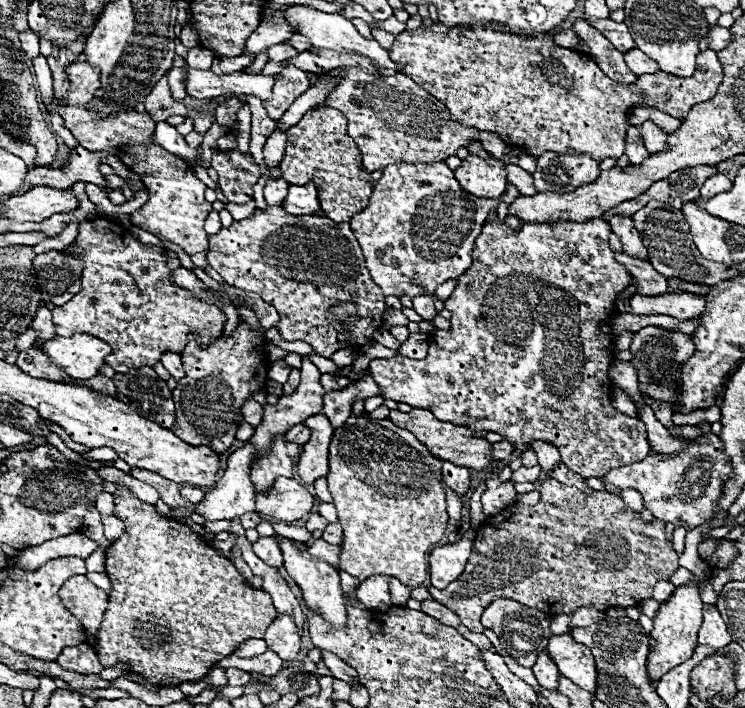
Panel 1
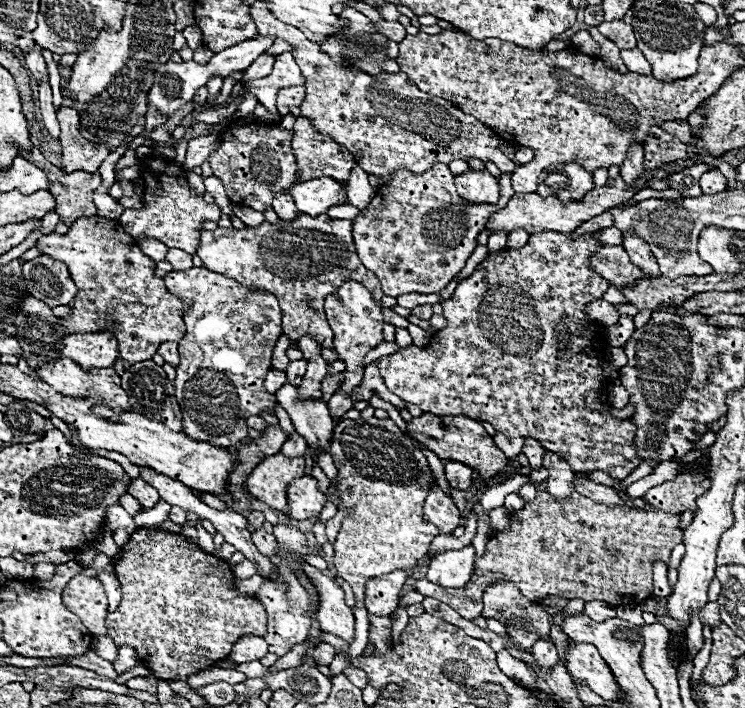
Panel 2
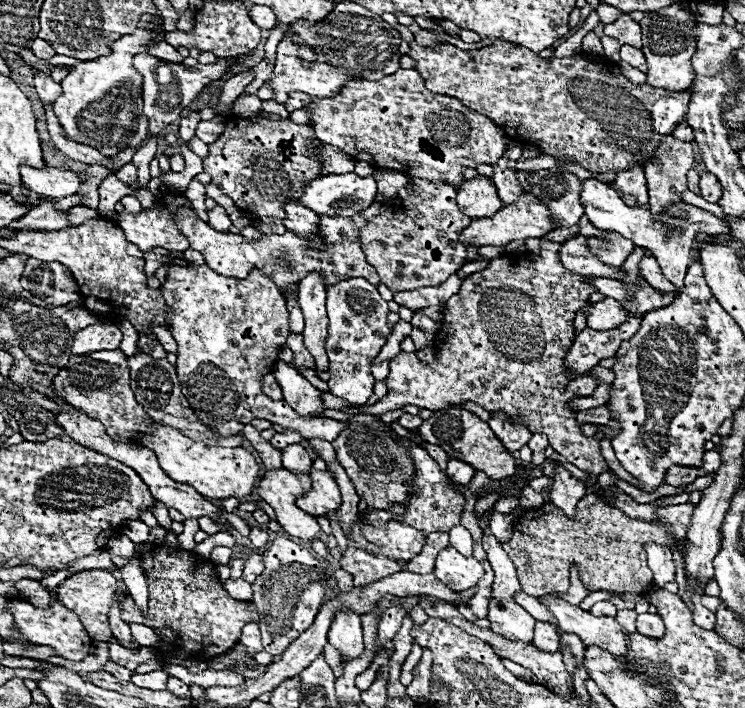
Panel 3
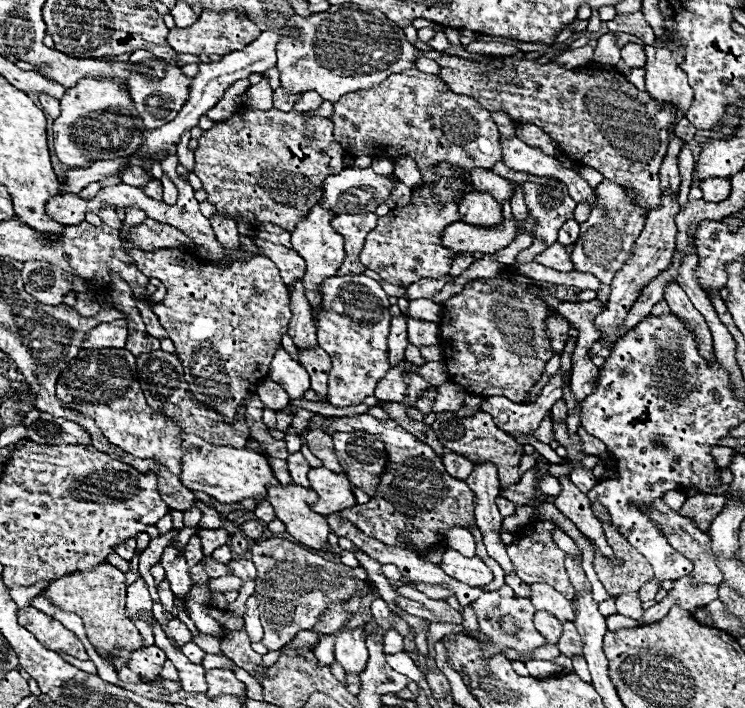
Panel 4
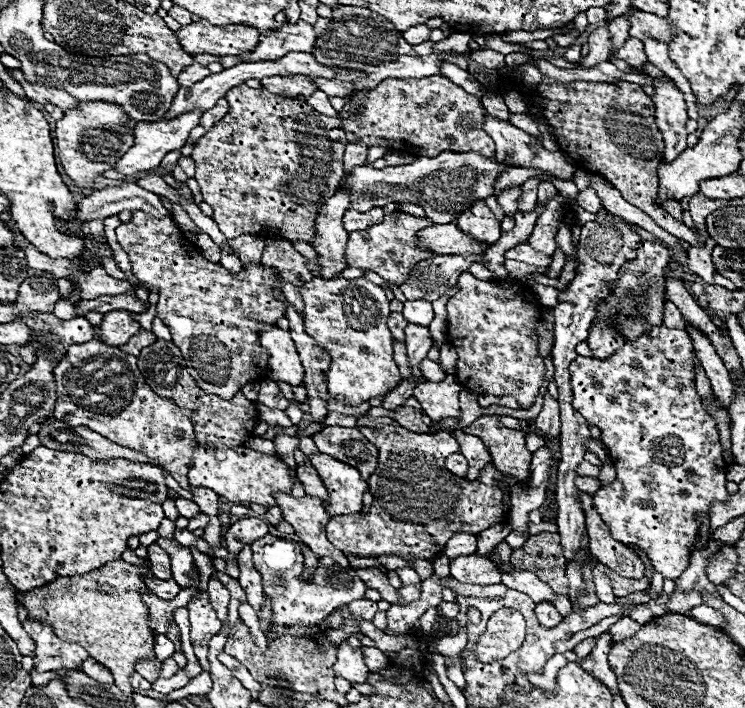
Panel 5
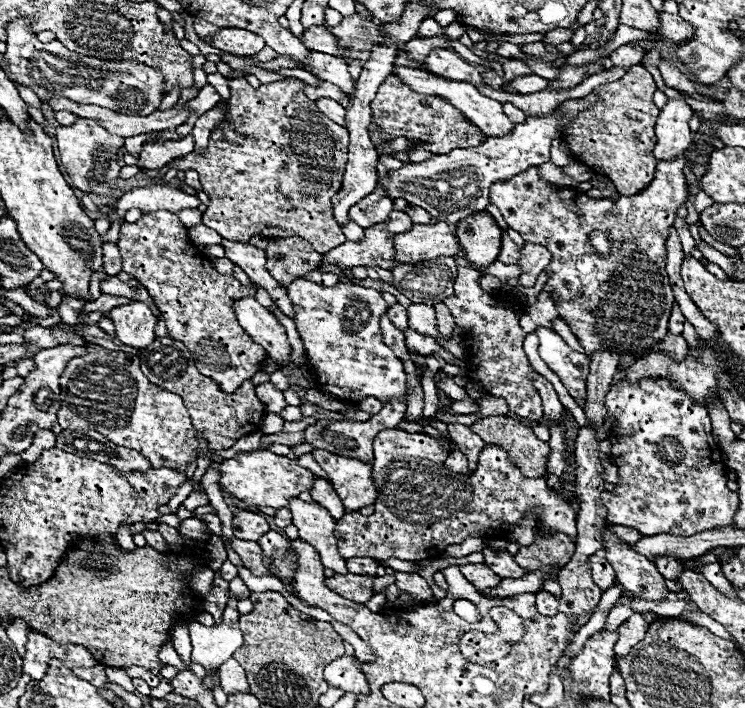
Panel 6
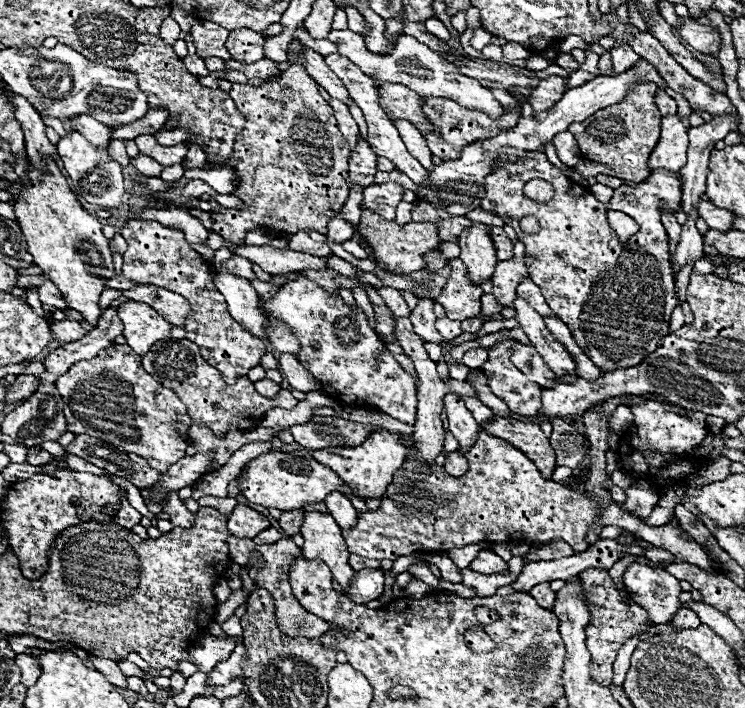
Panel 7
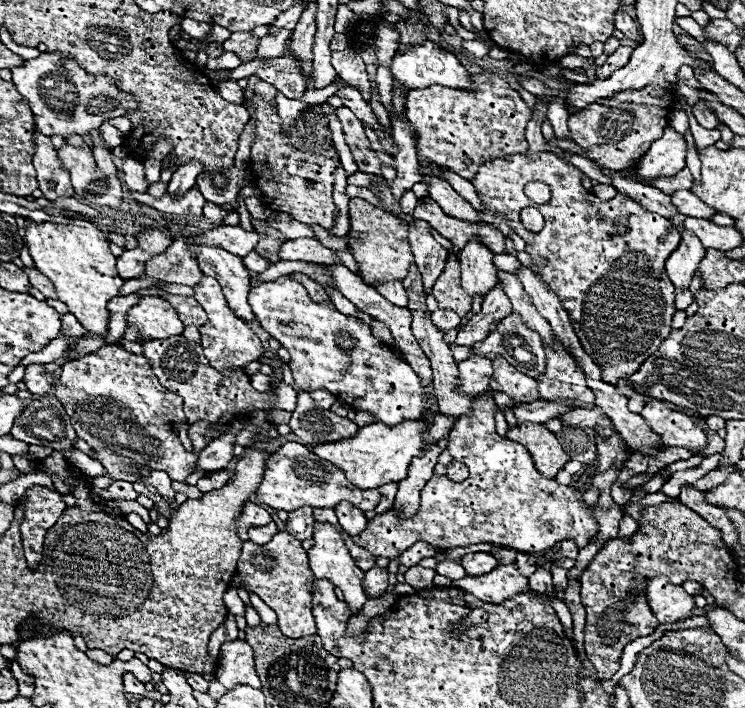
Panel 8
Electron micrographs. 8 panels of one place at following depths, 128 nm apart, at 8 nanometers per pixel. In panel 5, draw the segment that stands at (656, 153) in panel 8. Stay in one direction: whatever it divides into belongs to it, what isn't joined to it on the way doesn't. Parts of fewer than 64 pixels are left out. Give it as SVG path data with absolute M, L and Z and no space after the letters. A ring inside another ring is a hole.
M654 78L654 94L652 94L654 106L656 106L656 124L660 128L660 132L664 134L664 162L674 162L674 158L678 158L678 154L682 150L686 150L686 128L684 124L688 122L688 114L686 114L686 100L684 94L674 86L674 82L666 82L666 80L658 80Z

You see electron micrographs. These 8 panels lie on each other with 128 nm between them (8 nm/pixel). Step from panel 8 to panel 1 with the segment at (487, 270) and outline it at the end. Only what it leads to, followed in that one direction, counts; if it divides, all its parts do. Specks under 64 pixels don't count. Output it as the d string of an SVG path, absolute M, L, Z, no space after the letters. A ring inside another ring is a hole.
M468 154L462 160L462 164L454 170L454 174L456 174L456 180L460 182L460 186L466 192L470 192L474 196L480 196L480 198L498 198L498 196L504 194L506 184L508 184L506 182L506 164L502 160L490 156L490 154L486 158L480 158L476 154Z

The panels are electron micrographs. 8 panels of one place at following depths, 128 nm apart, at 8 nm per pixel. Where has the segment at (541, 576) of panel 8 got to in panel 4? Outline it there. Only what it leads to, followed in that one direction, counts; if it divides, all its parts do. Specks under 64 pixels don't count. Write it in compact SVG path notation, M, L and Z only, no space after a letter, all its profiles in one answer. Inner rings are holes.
M538 610L534 616L534 624L536 624L536 630L546 638L546 644L556 644L560 640L562 624L554 616L546 614L544 610Z

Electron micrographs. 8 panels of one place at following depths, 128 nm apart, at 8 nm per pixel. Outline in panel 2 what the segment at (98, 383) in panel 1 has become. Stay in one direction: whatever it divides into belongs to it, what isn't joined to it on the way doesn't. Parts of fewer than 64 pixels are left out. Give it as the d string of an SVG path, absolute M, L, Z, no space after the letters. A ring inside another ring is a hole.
M58 358L54 362L48 362L44 366L40 366L36 370L38 378L42 378L46 384L50 384L54 390L60 390L62 394L70 394L70 396L82 396L82 398L98 398L98 402L106 402L112 406L114 410L114 418L110 418L112 422L118 422L118 414L122 410L130 410L128 404L128 396L120 386L120 376L116 374L114 368L98 368L98 370L90 370L84 372L80 366L76 366L74 362L70 362L70 358Z

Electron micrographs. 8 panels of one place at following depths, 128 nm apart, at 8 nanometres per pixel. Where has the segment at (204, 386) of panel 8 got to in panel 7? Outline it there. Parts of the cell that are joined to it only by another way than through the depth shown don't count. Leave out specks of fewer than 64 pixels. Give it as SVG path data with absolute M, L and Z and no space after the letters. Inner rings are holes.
M182 338L182 340L158 340L150 352L142 358L142 366L148 374L152 374L162 386L174 390L178 394L178 398L182 398L182 402L188 406L188 414L192 418L194 424L206 426L214 432L214 436L222 438L224 434L228 434L230 430L252 430L260 424L262 416L274 408L294 408L298 404L298 400L292 396L290 390L282 388L282 394L278 394L278 398L268 400L262 398L256 390L254 384L242 376L238 378L238 382L234 386L228 386L222 376L218 374L218 370L214 370L212 366L208 366L202 358L200 358L200 350L198 346L194 346L194 342Z

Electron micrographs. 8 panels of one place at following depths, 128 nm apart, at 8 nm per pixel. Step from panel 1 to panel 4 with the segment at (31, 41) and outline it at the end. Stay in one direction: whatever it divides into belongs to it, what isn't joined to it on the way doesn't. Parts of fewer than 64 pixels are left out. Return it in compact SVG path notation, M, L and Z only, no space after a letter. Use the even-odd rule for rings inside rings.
M38 94L38 98L40 98L40 104L42 104L44 112L50 118L58 118L58 114L60 114L60 100L56 100L56 98L48 96L48 94Z

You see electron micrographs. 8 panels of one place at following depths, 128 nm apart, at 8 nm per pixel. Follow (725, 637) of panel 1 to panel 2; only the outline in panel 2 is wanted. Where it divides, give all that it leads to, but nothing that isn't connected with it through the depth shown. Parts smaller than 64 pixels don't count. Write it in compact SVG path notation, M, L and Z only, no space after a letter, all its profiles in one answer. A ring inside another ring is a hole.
M708 602L700 610L700 622L702 622L702 626L708 626L708 628L720 626L720 606L718 602Z

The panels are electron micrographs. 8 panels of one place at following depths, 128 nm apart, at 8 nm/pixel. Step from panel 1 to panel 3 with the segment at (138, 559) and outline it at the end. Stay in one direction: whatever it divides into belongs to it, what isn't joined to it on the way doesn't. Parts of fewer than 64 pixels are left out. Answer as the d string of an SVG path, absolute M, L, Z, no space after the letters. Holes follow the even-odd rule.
M146 542L140 552L140 568L146 574L148 584L148 616L144 616L130 596L122 602L120 618L126 624L144 624L150 628L172 628L176 630L176 642L172 652L156 646L162 664L184 664L184 660L208 662L220 654L226 654L234 642L238 642L240 632L246 624L258 622L258 610L252 602L240 602L228 596L224 590L216 564L196 552L170 548L166 544Z

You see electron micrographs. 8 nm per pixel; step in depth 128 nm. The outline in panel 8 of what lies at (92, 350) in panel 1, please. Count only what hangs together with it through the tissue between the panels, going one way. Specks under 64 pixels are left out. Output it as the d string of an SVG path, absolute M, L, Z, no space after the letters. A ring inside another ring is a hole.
M142 296L126 314L128 326L138 330L138 342L144 340L164 340L170 336L180 336L184 324L180 322L176 310L162 298Z

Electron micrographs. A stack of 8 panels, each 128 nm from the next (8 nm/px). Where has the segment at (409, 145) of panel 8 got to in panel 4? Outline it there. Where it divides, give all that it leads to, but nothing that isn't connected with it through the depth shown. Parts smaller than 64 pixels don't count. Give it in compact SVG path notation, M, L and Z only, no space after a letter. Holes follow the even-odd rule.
M374 212L360 214L360 216L352 216L352 214L334 216L332 228L338 234L342 234L342 238L344 238L344 252L346 252L346 258L342 260L342 266L338 268L336 276L362 274L366 270L366 266L360 262L360 250L362 250L362 242L366 240L366 234L370 230L374 230L376 220L378 218L376 218Z

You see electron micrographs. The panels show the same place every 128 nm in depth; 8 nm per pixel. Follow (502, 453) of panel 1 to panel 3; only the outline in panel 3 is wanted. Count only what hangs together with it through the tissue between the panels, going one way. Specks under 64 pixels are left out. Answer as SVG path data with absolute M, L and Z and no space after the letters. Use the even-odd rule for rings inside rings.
M490 418L488 424L494 430L496 438L502 442L502 446L506 446L506 450L510 454L514 454L516 450L520 450L530 440L530 436L532 436L524 426L510 424L504 418Z

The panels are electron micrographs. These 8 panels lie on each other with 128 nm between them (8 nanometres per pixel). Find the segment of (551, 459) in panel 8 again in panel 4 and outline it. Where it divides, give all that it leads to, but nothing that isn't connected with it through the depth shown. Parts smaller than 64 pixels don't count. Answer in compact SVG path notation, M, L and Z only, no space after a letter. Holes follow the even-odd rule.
M440 412L436 416L436 420L430 424L430 428L434 430L434 434L442 442L442 446L446 446L452 452L468 458L470 462L474 462L474 464L492 462L496 466L496 470L498 470L498 480L500 480L502 488L506 488L510 484L516 484L520 480L518 466L520 466L520 458L524 456L522 444L514 442L514 438L510 438L506 432L498 430L494 426L490 414L476 412L476 416L458 418L454 412Z

